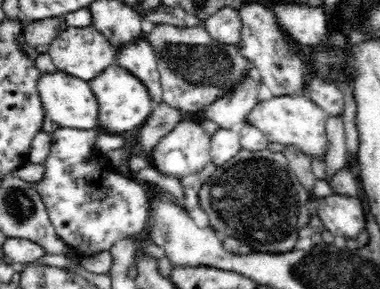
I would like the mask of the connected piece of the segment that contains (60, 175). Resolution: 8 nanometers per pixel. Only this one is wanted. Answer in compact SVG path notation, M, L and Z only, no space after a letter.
M55 129L51 133L48 157L41 163L44 170L43 179L35 186L45 203L51 224L78 259L110 251L122 239L129 239L138 244L146 233L148 210L144 183L130 176L125 169L114 167L104 154L96 149L96 139L100 132L99 129Z

